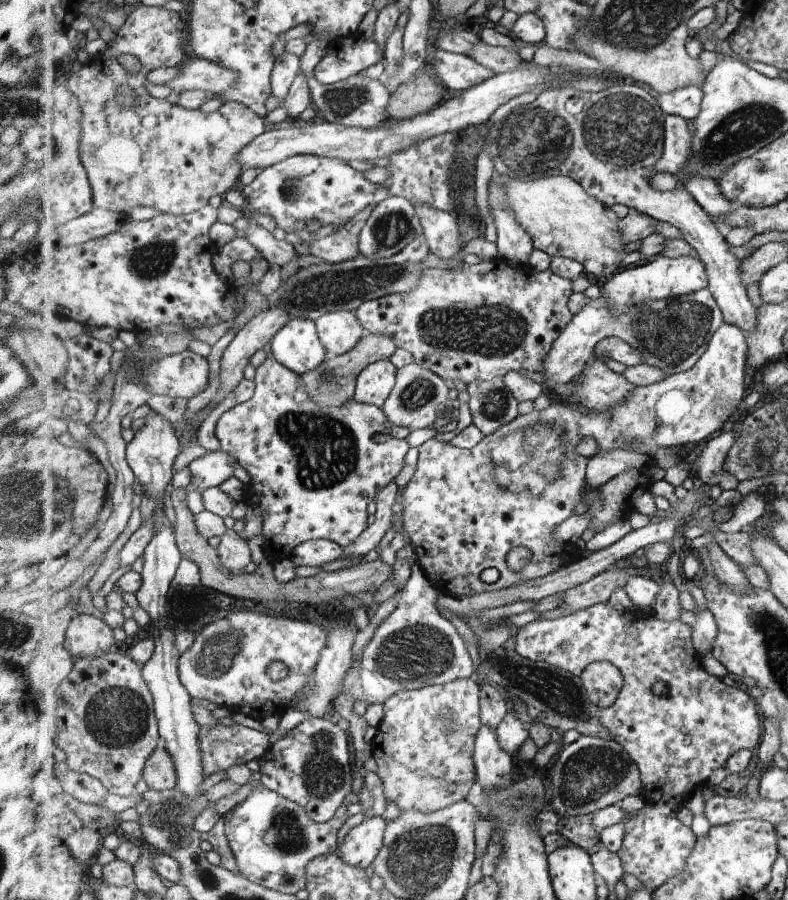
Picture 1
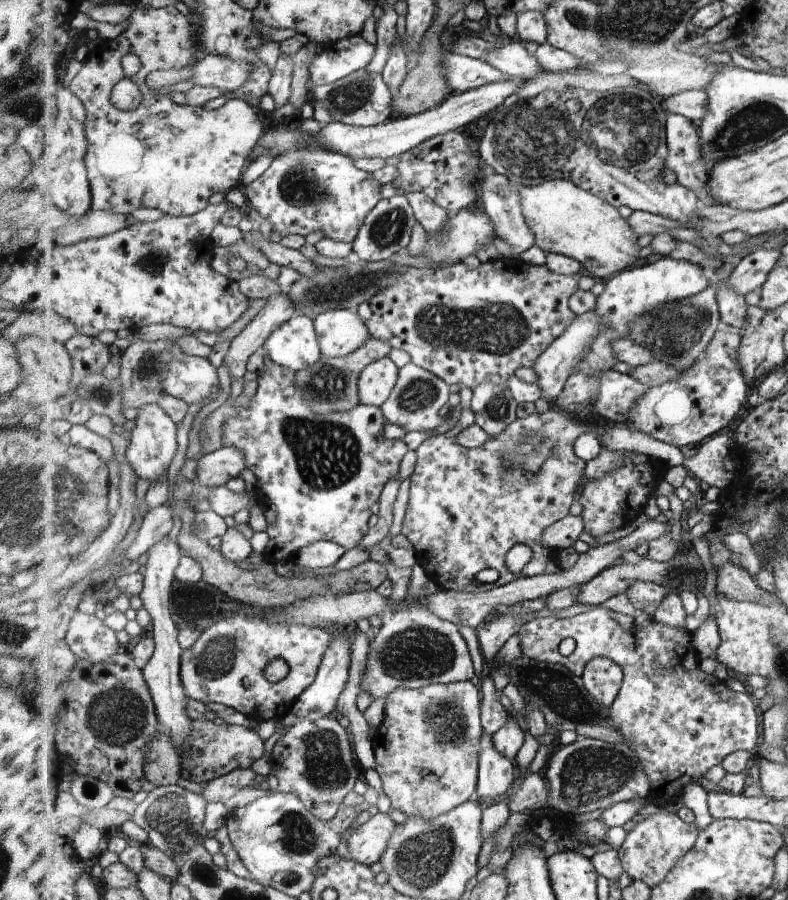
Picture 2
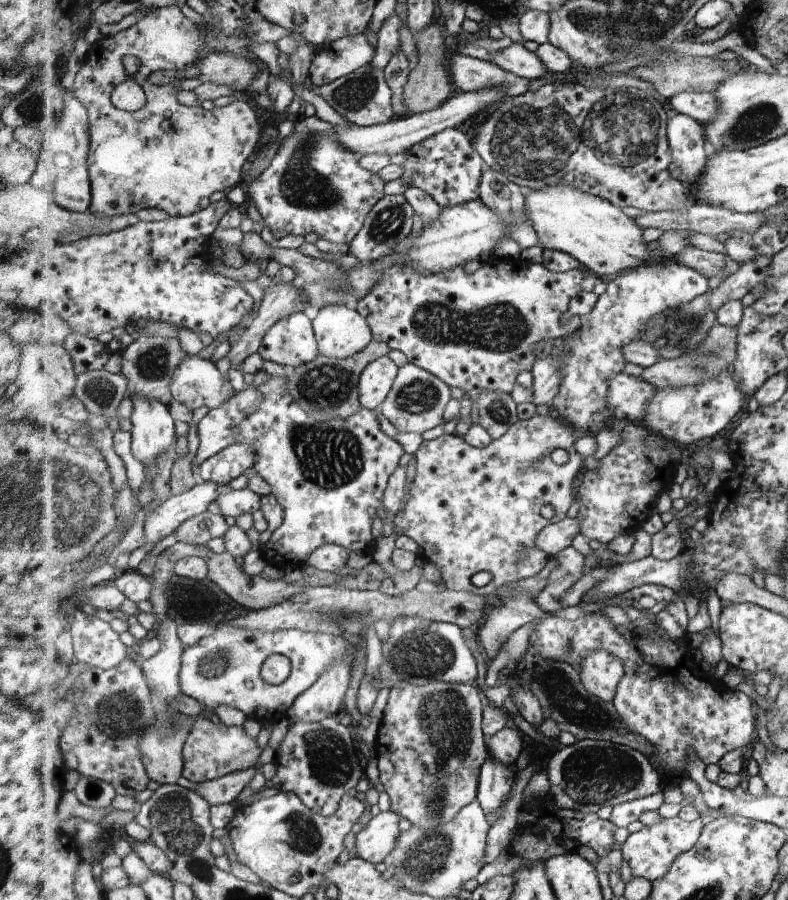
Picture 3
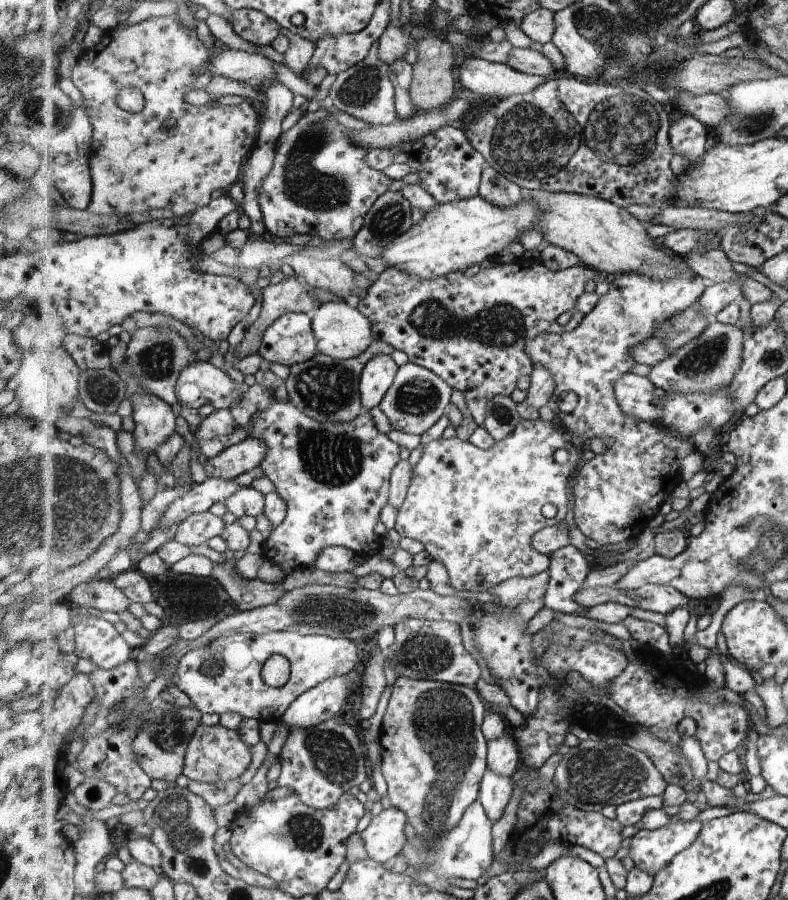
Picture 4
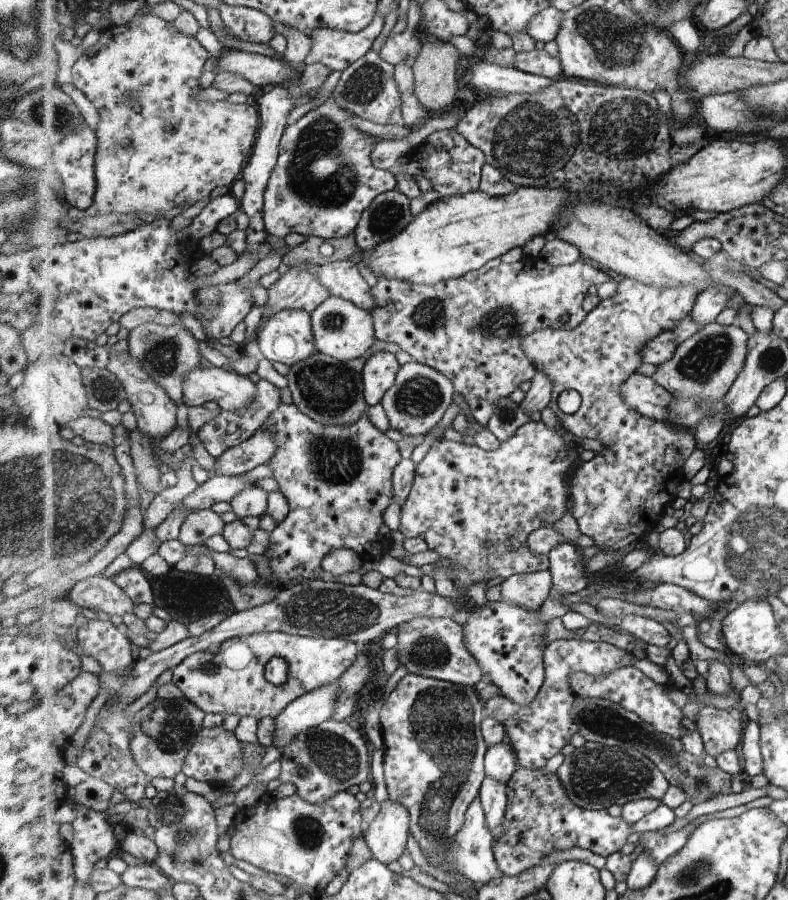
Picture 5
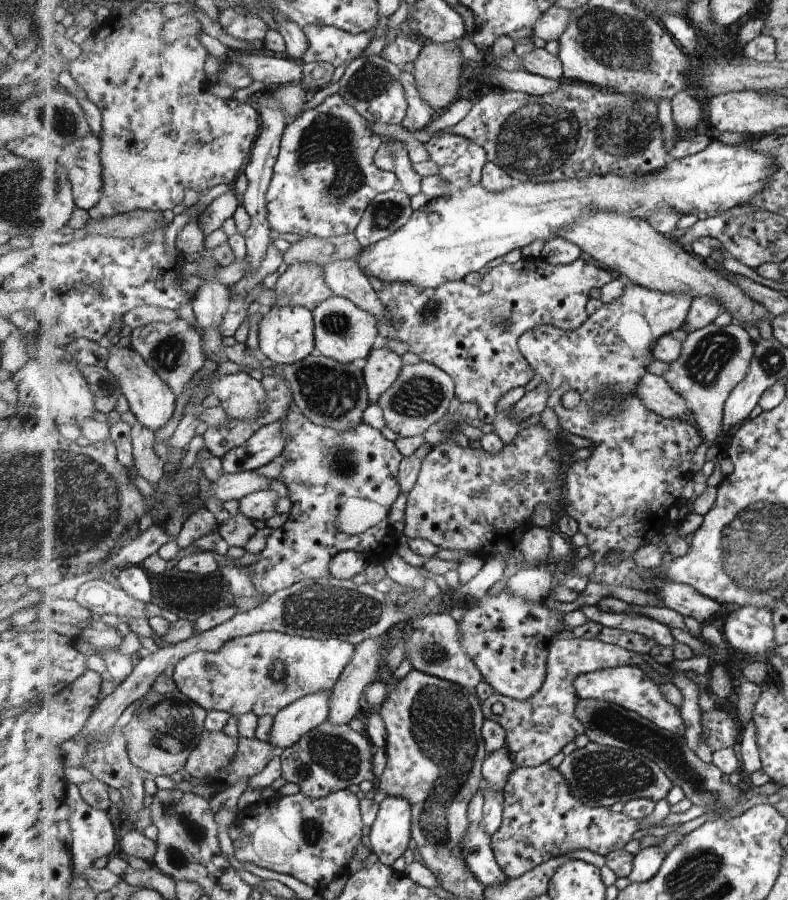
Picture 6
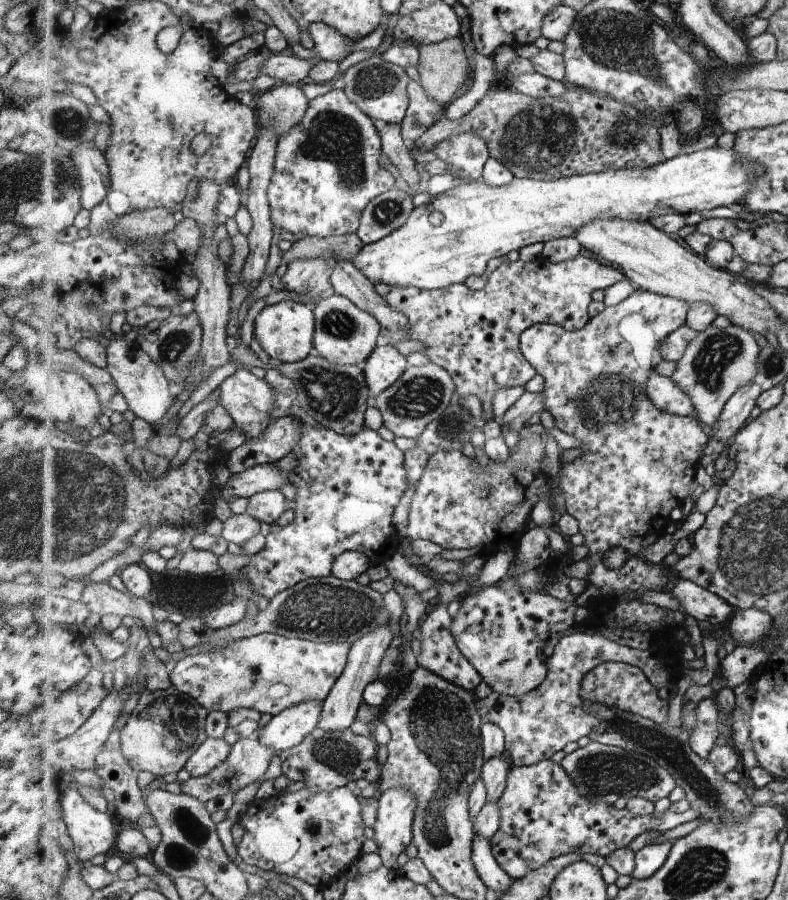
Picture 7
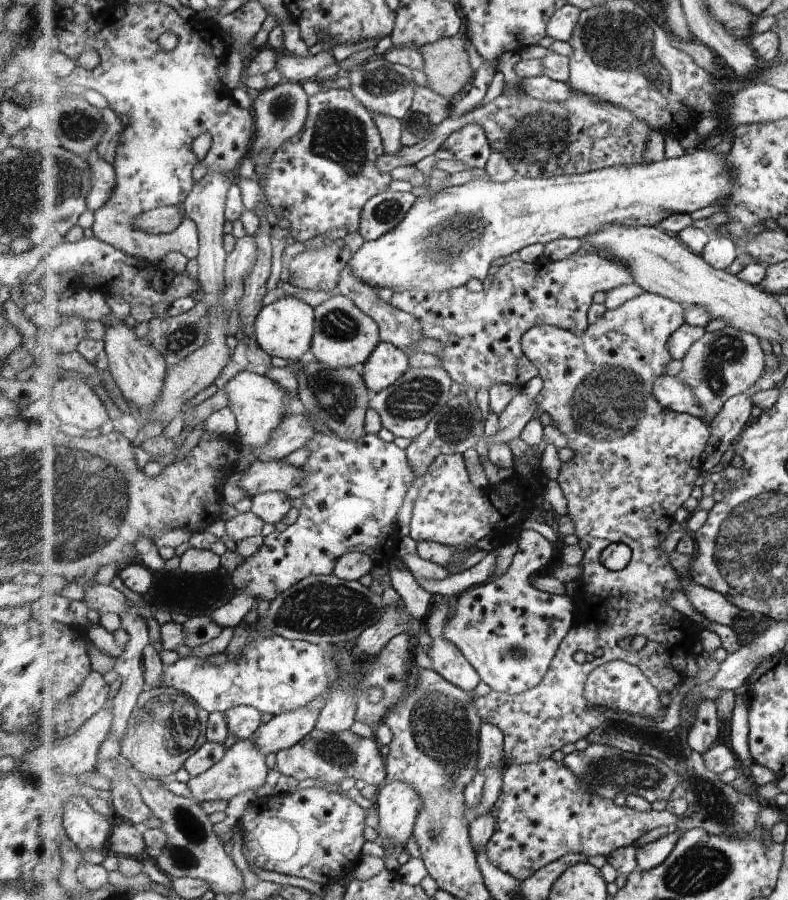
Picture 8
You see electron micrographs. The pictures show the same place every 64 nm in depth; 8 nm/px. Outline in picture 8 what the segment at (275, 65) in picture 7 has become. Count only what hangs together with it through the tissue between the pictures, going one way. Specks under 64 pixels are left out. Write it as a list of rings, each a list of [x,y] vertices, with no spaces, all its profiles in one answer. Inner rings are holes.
[[[284,51],[280,54],[278,66],[283,73],[283,80],[304,83],[306,81],[316,80],[317,74],[323,72],[325,68],[337,64],[335,56],[329,51],[321,51],[316,55],[300,57],[291,52]]]

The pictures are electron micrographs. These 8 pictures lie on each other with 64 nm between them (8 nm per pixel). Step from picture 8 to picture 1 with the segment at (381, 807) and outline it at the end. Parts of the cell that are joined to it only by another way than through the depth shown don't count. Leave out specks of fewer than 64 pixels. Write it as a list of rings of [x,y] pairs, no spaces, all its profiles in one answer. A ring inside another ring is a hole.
[[[382,815],[366,818],[360,825],[353,827],[345,836],[337,854],[343,862],[354,867],[373,866],[386,838],[388,820]]]

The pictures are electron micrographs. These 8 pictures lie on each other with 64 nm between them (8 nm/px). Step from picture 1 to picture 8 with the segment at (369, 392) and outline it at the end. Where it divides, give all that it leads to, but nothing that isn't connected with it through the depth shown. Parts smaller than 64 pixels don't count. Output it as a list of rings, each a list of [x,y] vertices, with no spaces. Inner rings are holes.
[[[381,342],[365,365],[362,375],[369,390],[378,393],[391,386],[408,368],[409,357],[404,350],[394,344]]]

